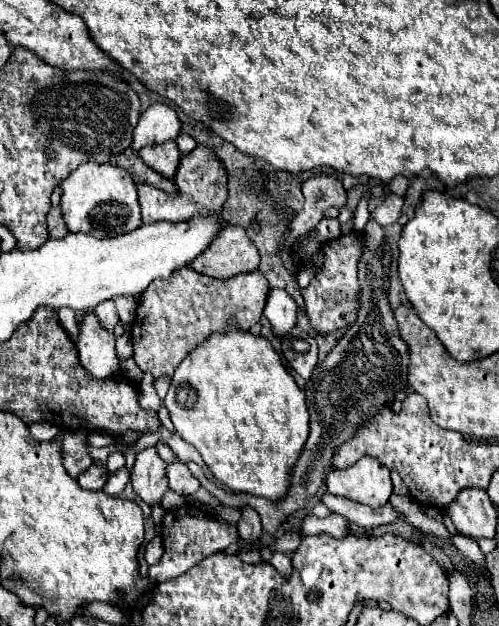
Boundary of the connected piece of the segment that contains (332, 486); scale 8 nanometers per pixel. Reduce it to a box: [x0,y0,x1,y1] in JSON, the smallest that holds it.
[327,457,393,507]

